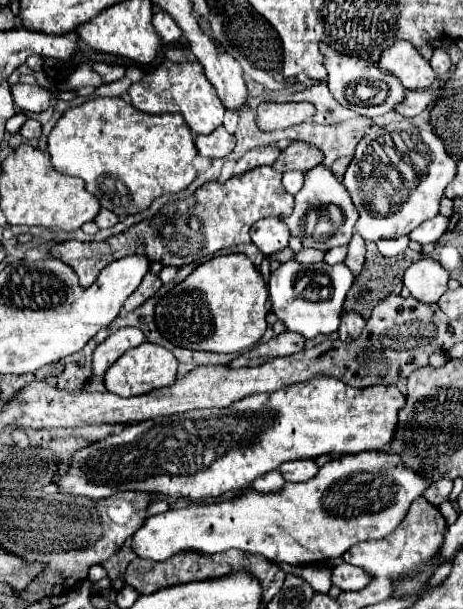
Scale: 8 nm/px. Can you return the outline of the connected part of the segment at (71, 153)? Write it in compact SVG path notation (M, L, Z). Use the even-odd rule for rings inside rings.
M94 97L68 109L48 135L48 153L58 173L80 177L100 205L116 215L140 213L148 209L156 197L178 193L196 179L192 159L198 151L194 147L194 135L182 115L148 115L134 109L120 97Z

